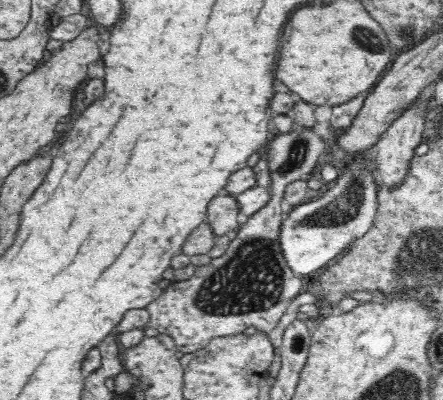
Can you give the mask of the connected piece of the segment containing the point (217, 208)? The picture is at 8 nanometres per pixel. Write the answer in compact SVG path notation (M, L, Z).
M218 194L206 209L206 220L215 236L234 234L239 227L238 223L239 206L234 196Z

